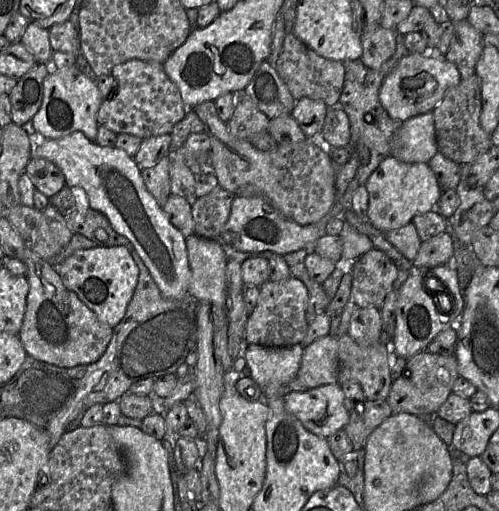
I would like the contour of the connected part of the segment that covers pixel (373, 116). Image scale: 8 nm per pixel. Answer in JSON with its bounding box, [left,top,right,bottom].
[339,34,410,170]

